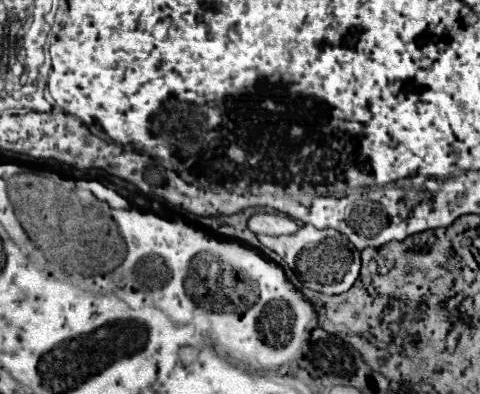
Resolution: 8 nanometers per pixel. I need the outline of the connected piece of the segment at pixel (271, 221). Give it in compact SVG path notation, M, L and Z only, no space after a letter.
M256 213L248 219L248 229L254 235L272 235L272 237L280 237L280 235L292 235L296 233L298 225L296 221L292 221L286 215L276 215L276 213Z

